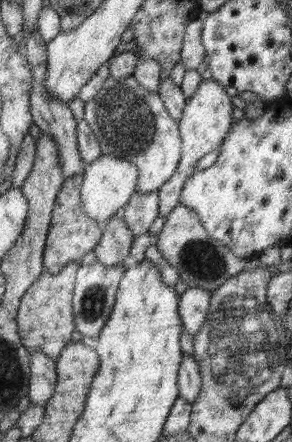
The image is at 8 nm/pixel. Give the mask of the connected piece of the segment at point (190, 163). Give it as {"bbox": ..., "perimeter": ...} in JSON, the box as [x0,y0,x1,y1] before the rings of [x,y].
{"bbox":[158,80,232,217],"perimeter":[[[201,80],[196,92],[186,99],[183,106],[181,119],[177,122],[182,138],[182,156],[178,162],[178,170],[172,174],[172,178],[158,189],[160,197],[160,206],[158,217],[168,217],[168,214],[180,205],[180,196],[182,189],[189,177],[194,173],[194,168],[198,162],[208,153],[218,149],[224,142],[226,135],[232,130],[232,96],[228,96],[224,86],[219,82],[210,80]]]}

